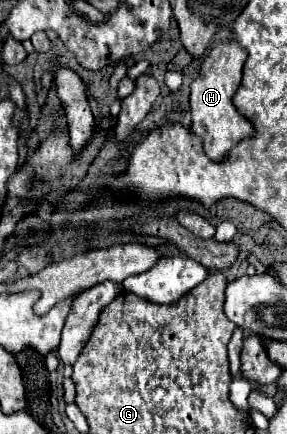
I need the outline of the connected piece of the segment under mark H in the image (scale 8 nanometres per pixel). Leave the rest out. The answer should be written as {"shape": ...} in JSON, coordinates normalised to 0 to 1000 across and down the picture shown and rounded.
{"shape":[[[770,97],[742,106],[742,115],[714,129],[700,166],[666,194],[666,304],[707,323],[707,350],[749,373],[770,373],[847,318],[889,309],[882,286],[840,267],[812,240],[812,221],[840,198],[840,161],[854,134],[861,124],[826,97]]]}

